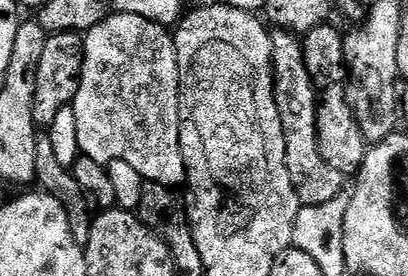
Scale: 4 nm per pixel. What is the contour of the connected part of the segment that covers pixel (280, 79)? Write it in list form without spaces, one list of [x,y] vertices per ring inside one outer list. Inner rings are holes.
[[[278,30],[271,35],[270,42],[274,59],[274,97],[276,110],[280,110],[280,122],[284,126],[284,158],[288,166],[288,178],[292,178],[299,205],[321,206],[344,192],[344,174],[328,166],[324,154],[320,154],[316,130],[319,93],[308,74],[308,68],[304,66],[301,39],[293,32]]]

